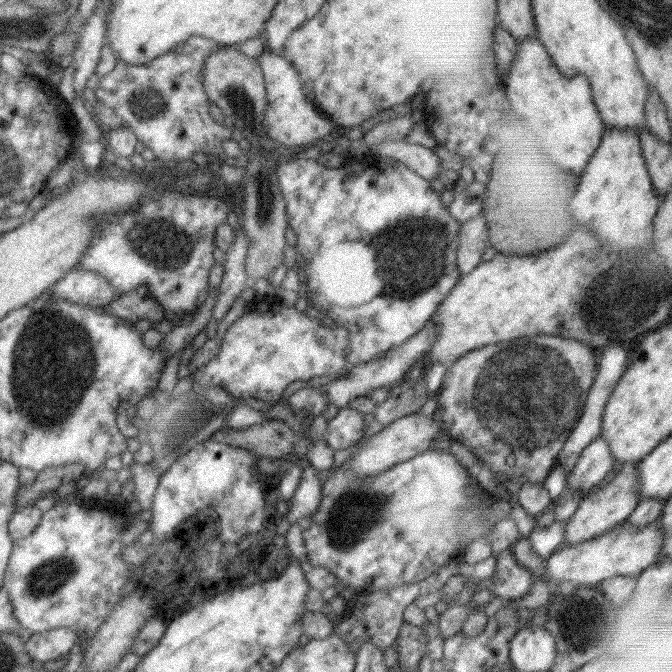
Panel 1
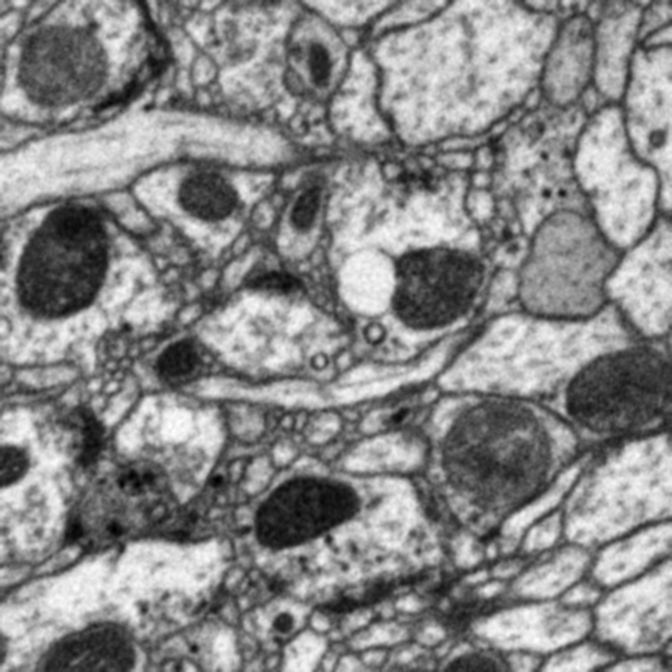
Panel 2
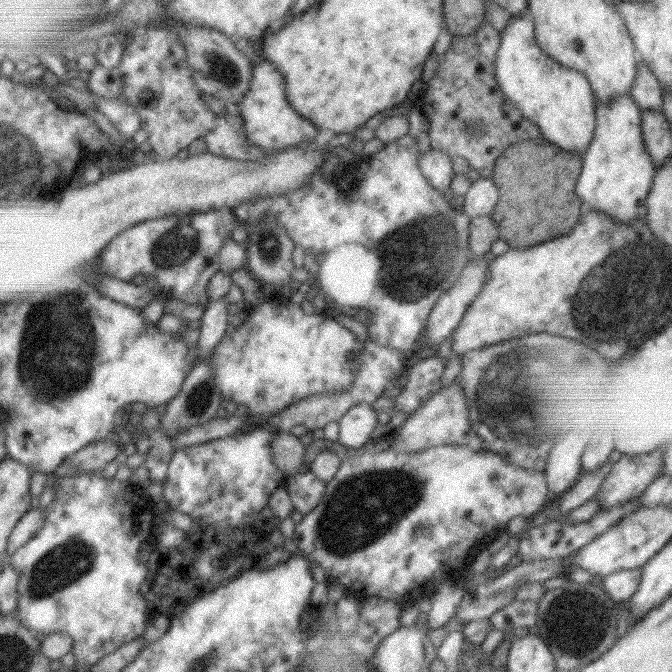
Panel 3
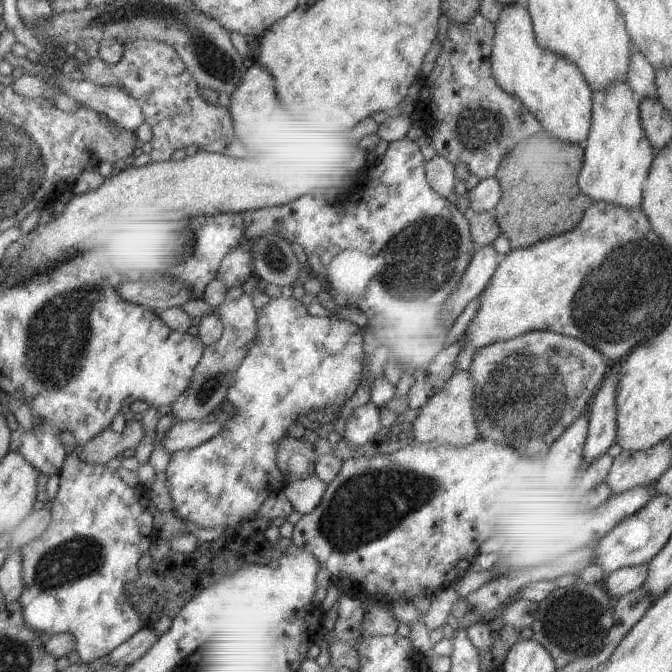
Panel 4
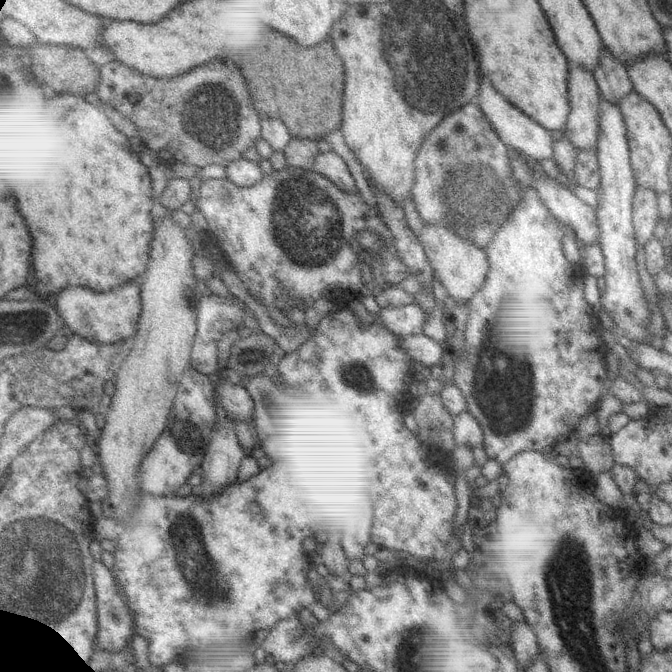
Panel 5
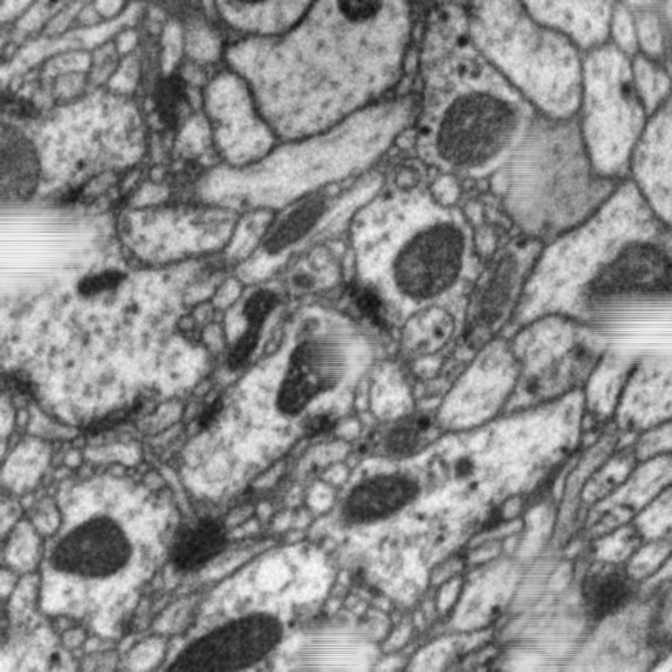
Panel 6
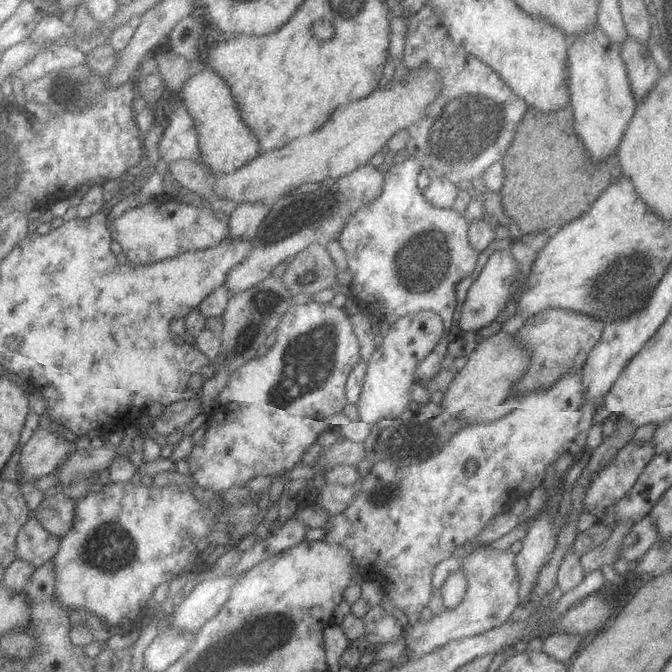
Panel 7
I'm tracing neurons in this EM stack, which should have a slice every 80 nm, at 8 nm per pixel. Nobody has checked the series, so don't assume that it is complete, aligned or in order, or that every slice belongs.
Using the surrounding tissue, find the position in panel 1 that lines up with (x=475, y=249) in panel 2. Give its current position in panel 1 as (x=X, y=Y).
(x=439, y=209)

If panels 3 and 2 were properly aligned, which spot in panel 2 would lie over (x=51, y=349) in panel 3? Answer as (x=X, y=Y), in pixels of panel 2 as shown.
(x=62, y=256)

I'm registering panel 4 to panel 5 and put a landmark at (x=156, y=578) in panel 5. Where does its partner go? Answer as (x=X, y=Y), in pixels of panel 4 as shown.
(x=39, y=282)

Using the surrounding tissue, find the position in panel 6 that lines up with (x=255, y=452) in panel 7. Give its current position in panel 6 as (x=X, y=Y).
(x=246, y=451)

